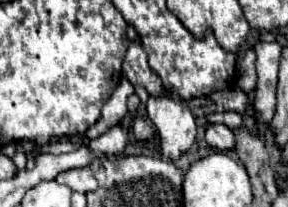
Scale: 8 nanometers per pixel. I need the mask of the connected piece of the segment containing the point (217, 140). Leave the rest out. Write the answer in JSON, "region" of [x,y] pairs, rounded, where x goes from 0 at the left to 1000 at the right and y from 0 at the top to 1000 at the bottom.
{"region":[[[733,599],[712,638],[712,676],[753,725],[802,725],[816,705],[816,647],[781,599]]]}

